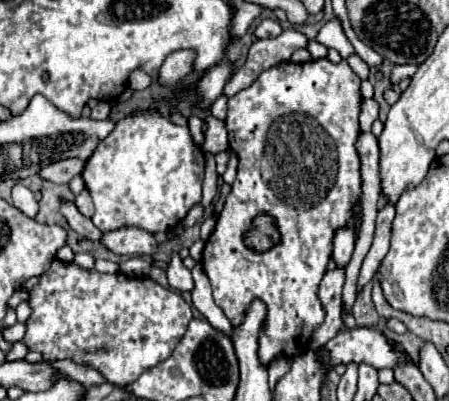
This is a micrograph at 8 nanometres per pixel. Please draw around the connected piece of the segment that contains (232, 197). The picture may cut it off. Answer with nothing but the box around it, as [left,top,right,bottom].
[204,59,362,365]

